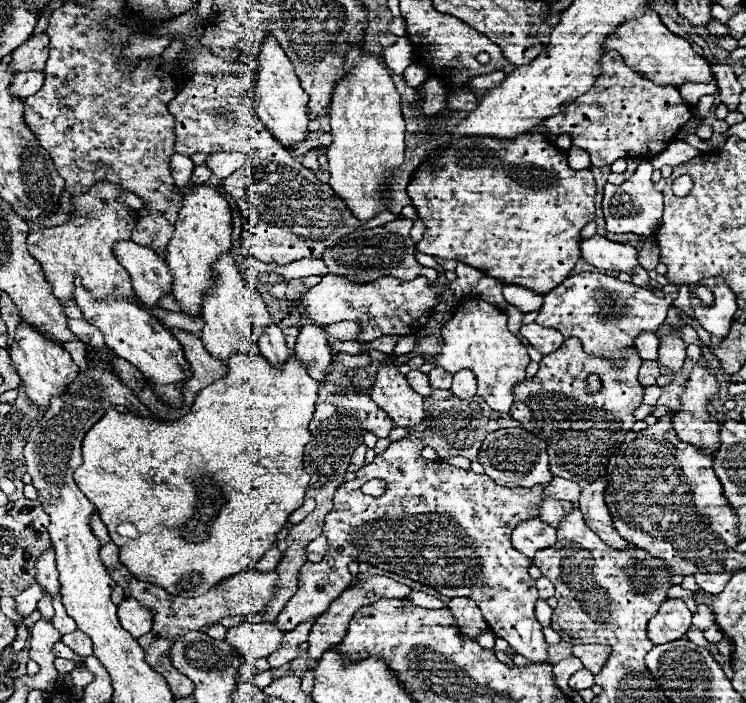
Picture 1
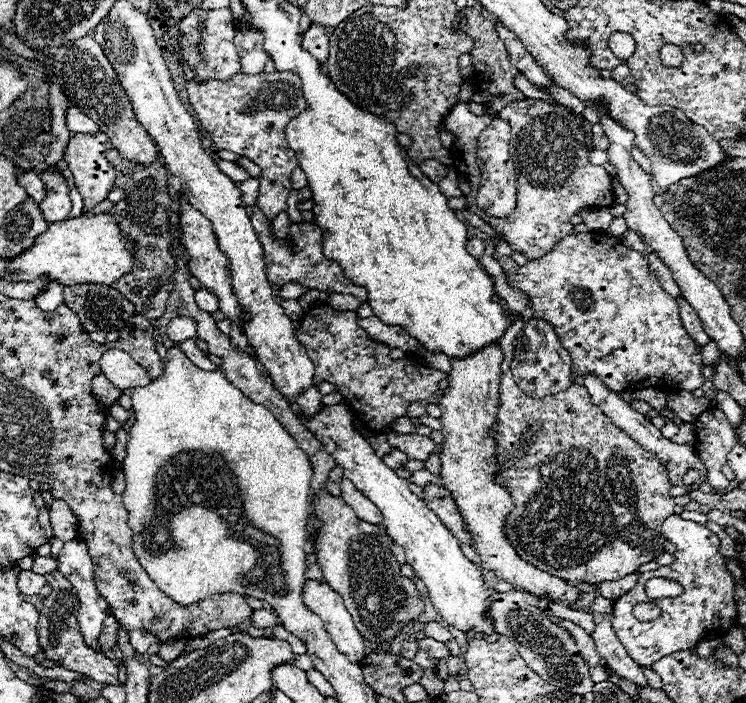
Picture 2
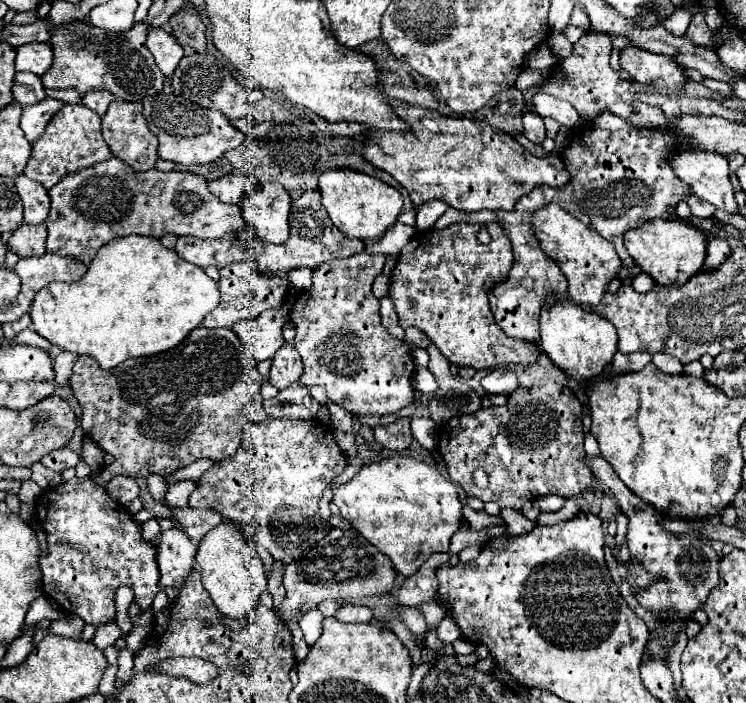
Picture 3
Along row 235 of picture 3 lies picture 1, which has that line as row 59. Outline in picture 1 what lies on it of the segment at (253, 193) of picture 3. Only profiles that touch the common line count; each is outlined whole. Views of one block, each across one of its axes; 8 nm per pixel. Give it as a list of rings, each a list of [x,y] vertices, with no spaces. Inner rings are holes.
[[[268,32],[266,38],[260,44],[260,54],[258,54],[258,86],[254,90],[254,102],[260,120],[264,126],[272,132],[272,136],[282,142],[284,146],[290,146],[292,142],[302,142],[306,140],[308,134],[308,94],[302,90],[298,76],[294,72],[294,66],[290,64],[288,56],[276,42],[276,38]]]

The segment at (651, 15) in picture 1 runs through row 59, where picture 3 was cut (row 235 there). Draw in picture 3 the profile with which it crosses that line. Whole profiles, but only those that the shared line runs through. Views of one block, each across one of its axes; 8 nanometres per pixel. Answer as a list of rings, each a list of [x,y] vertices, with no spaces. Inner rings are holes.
[[[666,218],[646,220],[642,228],[632,228],[624,234],[624,246],[632,260],[654,278],[660,286],[684,284],[694,274],[700,272],[706,256],[706,234],[698,228],[670,222]]]

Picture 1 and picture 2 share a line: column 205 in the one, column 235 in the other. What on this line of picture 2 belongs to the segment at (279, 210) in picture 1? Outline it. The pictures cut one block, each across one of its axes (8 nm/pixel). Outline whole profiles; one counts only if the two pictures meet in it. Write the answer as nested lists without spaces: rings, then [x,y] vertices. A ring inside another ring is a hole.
[[[184,66],[184,72],[190,104],[216,148],[242,154],[262,168],[260,180],[264,182],[260,182],[256,206],[272,222],[278,212],[286,210],[286,198],[292,190],[290,174],[298,166],[296,152],[292,152],[286,144],[284,128],[306,108],[300,78],[294,72],[270,72],[254,76],[238,72],[230,78],[230,82],[208,80],[198,84],[192,80],[194,74],[188,66]]]

